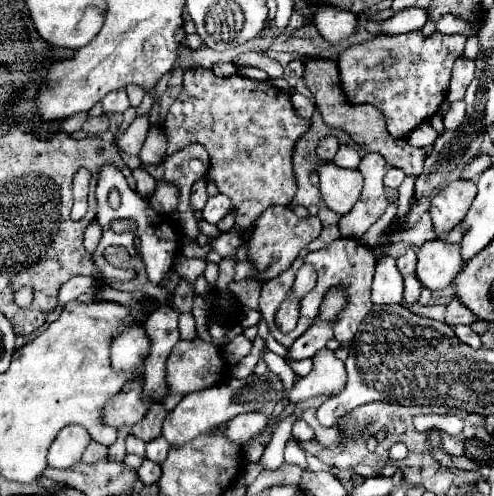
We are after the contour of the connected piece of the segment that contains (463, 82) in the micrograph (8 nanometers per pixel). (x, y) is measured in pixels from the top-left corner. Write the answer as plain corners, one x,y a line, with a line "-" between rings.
459,58
459,60
455,62
455,66
453,66
453,76
451,76
451,86
449,86
449,96
447,96
449,102
463,100
465,90
467,90
467,86
469,86
471,80
473,80
473,74
475,74
475,60

